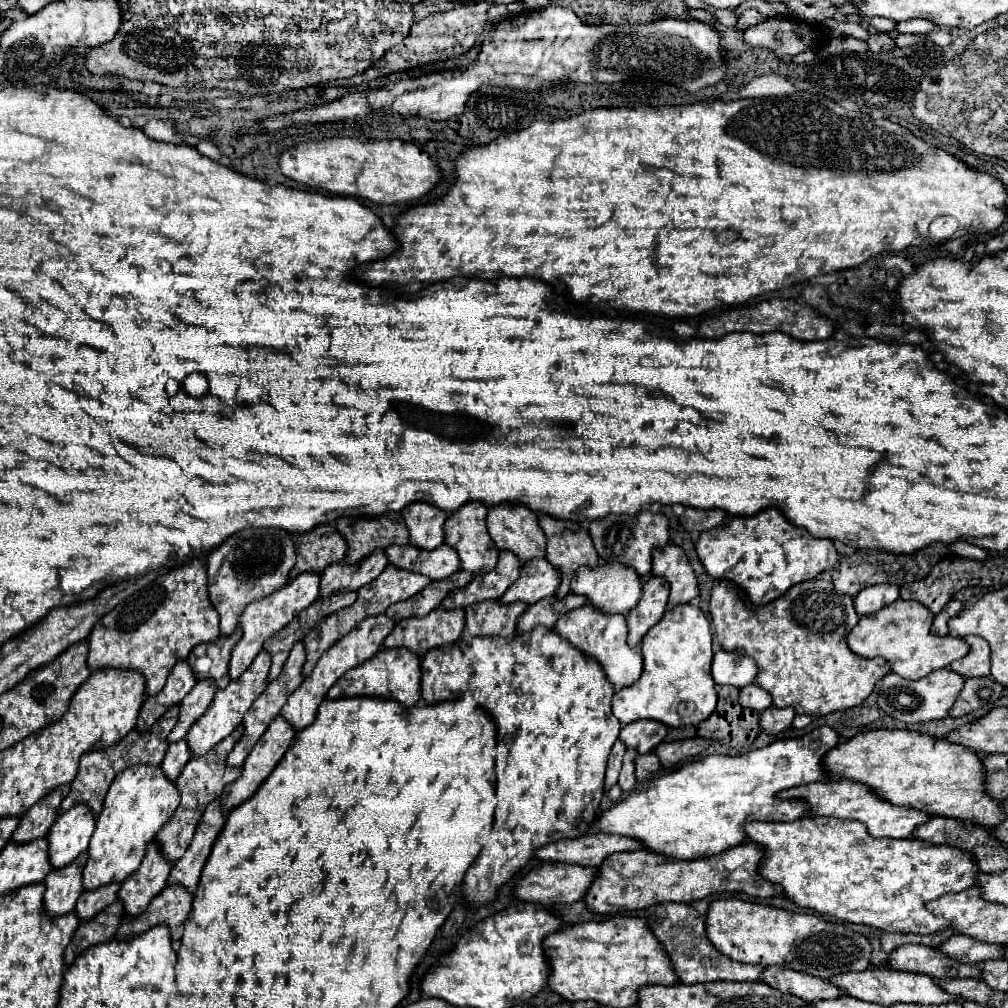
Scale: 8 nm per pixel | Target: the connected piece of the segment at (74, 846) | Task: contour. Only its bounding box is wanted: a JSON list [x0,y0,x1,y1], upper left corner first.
[47,804,95,868]

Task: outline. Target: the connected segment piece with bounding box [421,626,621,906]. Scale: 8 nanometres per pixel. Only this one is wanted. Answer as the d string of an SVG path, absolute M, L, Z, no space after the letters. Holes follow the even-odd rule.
M535 626L535 630L529 630L527 634L517 634L517 636L511 636L511 638L501 638L501 636L493 636L491 638L491 636L485 636L485 638L457 640L457 642L453 642L449 646L441 646L441 648L439 650L431 648L425 654L423 662L421 662L421 672L423 672L423 678L421 678L421 696L423 696L423 700L427 704L435 704L435 702L441 702L441 700L451 700L451 698L463 696L467 692L471 696L475 696L475 698L489 698L489 700L485 700L485 706L491 710L491 716L493 716L493 720L497 724L497 730L499 730L499 738L503 738L505 734L513 736L513 742L509 746L511 750L507 752L507 758L497 764L497 786L495 786L495 790L497 790L497 810L495 810L495 822L493 822L493 830L489 834L489 842L481 850L481 854L475 860L475 864L467 870L467 874L463 876L463 882L460 885L467 902L483 906L483 904L489 904L491 900L495 900L495 894L497 894L499 886L503 886L509 878L513 878L513 874L517 870L521 870L533 858L533 852L539 846L545 846L549 842L557 842L557 840L563 840L563 838L575 838L575 836L581 836L581 834L589 832L589 824L595 820L597 808L599 808L599 802L601 802L601 796L603 796L603 778L605 778L607 756L611 752L611 746L619 738L621 724L619 724L619 720L611 712L611 696L615 694L615 690L613 690L613 684L607 680L601 664L597 660L593 660L593 658L587 658L571 642L567 642L565 638L561 638L553 628ZM525 712L529 712L529 720L503 720L503 718L511 718L511 716L521 716Z

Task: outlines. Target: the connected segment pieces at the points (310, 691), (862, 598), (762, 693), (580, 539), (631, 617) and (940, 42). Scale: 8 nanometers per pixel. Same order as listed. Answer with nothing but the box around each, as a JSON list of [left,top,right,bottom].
[[281,614,395,730],[853,584,899,616],[739,684,771,712],[539,514,597,598],[627,576,669,648],[922,28,951,47]]

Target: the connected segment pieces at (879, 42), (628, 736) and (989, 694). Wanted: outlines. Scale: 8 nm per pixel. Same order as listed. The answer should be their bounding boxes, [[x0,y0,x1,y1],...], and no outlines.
[[867,34,895,52],[621,720,667,754],[949,676,1003,718]]

